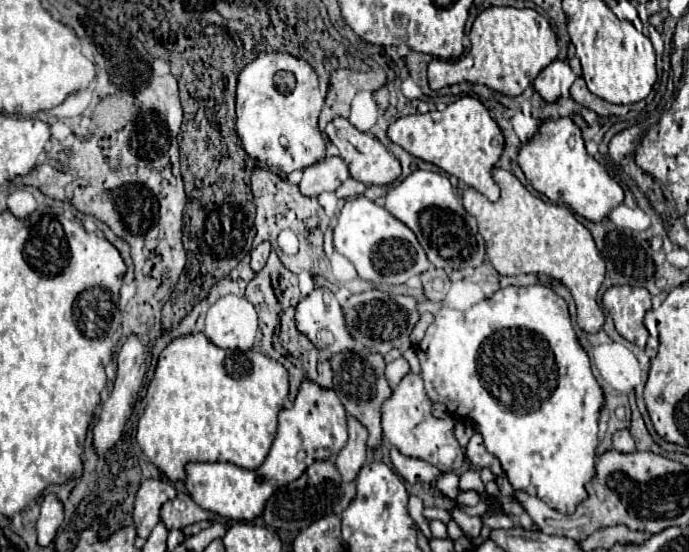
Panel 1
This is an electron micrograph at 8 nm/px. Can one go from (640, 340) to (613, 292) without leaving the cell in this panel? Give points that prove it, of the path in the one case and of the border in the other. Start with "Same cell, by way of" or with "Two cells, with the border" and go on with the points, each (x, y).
Same cell, by way of (641, 339), (631, 323), (620, 320)

